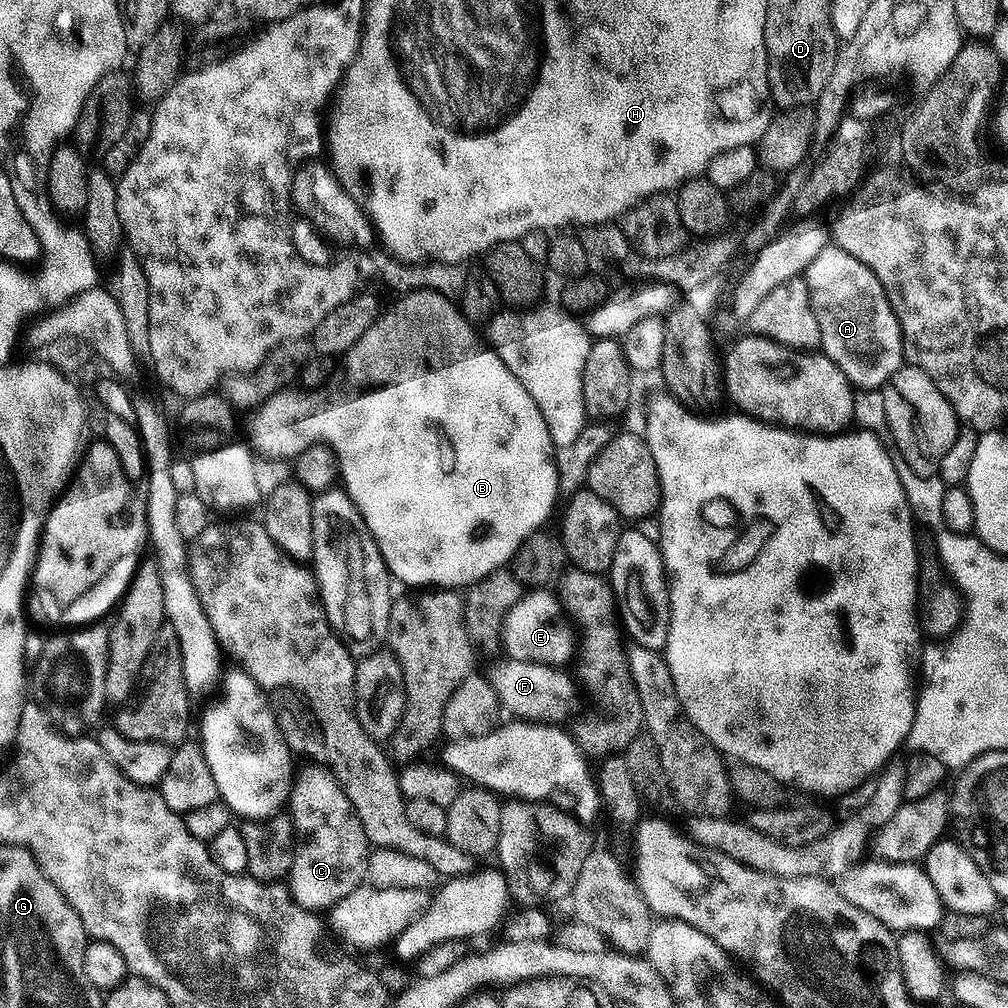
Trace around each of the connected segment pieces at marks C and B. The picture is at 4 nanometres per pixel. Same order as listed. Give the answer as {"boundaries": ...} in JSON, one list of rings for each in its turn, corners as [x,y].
{"boundaries":[[[[327,767],[299,769],[287,811],[296,829],[296,846],[286,883],[303,908],[323,913],[365,883],[370,845],[343,786]]],[[[419,289],[416,292],[405,292],[393,302],[392,306],[386,311],[381,311],[377,320],[372,326],[358,339],[347,352],[342,356],[344,365],[340,368],[340,373],[333,375],[328,383],[323,385],[319,390],[292,392],[293,390],[285,390],[283,392],[275,392],[264,404],[259,406],[251,413],[252,416],[248,420],[248,437],[247,443],[250,445],[253,453],[257,457],[269,456],[272,460],[288,460],[300,455],[302,450],[306,450],[312,444],[325,444],[326,447],[332,449],[332,453],[336,456],[336,466],[338,469],[339,479],[342,481],[342,487],[348,493],[348,497],[354,502],[354,506],[358,506],[358,510],[362,514],[362,518],[366,522],[366,526],[370,530],[370,534],[374,538],[374,542],[378,546],[378,550],[382,554],[384,564],[388,567],[389,573],[397,581],[401,580],[404,584],[413,584],[411,587],[416,590],[464,590],[469,586],[478,583],[482,578],[486,578],[490,574],[501,571],[505,566],[511,565],[512,559],[516,556],[516,551],[522,546],[522,542],[526,542],[528,536],[541,531],[545,527],[544,523],[552,516],[552,496],[554,498],[554,485],[557,483],[556,466],[554,458],[554,445],[550,438],[550,430],[546,426],[546,418],[542,418],[542,410],[538,410],[538,406],[534,406],[534,398],[530,398],[526,386],[522,386],[522,382],[518,382],[518,378],[514,378],[514,374],[510,374],[510,370],[506,366],[506,362],[502,362],[502,358],[498,358],[498,354],[494,351],[491,344],[483,335],[476,333],[477,325],[469,320],[463,312],[460,311],[459,303],[451,296],[443,296],[430,289]]]]}

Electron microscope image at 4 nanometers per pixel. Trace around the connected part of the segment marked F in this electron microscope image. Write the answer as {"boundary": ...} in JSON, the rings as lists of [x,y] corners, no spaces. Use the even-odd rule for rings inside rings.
{"boundary":[[[503,658],[496,660],[486,669],[489,682],[500,699],[500,707],[505,713],[513,712],[513,717],[525,722],[563,725],[563,720],[571,721],[577,715],[576,707],[580,704],[581,689],[577,681],[567,671],[551,668],[549,664],[526,662]],[[572,716],[572,717],[571,717]]]}

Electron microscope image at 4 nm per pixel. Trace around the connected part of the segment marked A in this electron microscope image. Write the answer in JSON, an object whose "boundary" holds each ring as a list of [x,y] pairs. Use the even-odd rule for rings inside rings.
{"boundary":[[[827,246],[803,272],[814,318],[818,318],[820,348],[846,374],[853,389],[879,390],[905,363],[904,339],[898,318],[882,290],[882,282],[854,254]]]}

